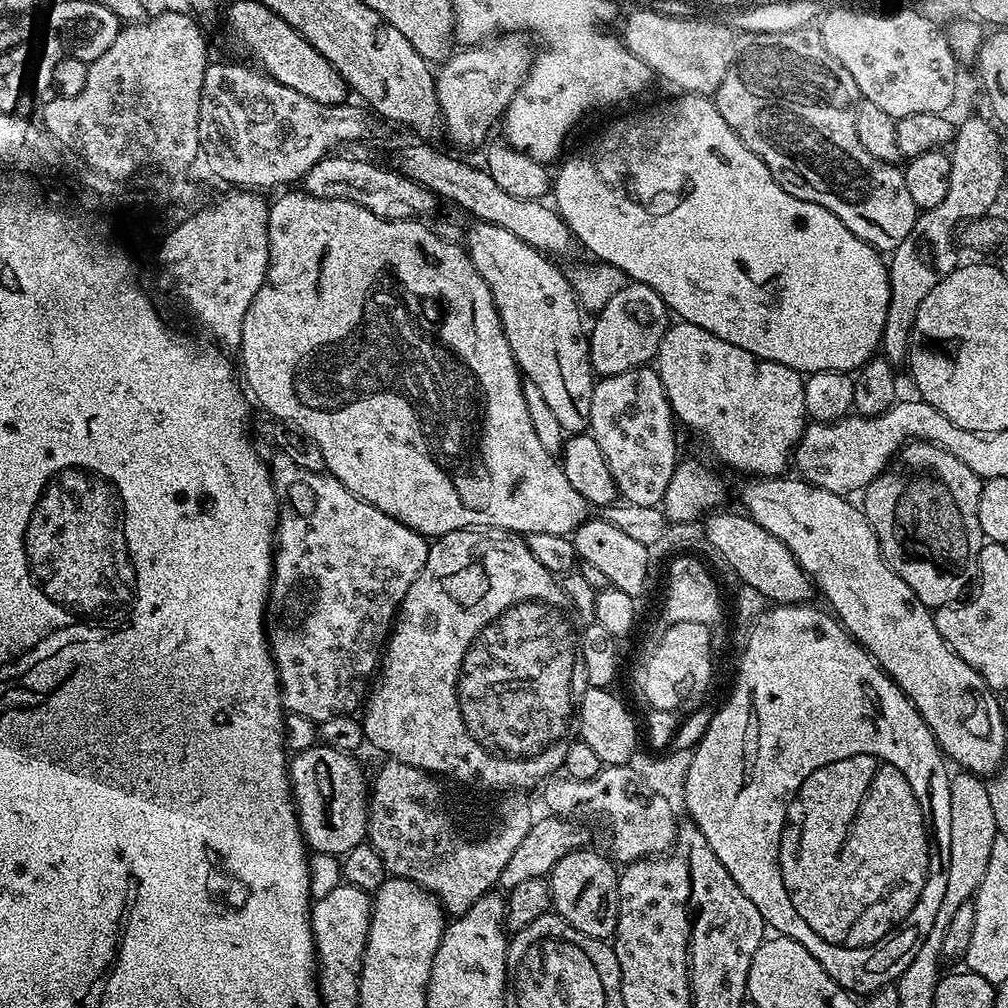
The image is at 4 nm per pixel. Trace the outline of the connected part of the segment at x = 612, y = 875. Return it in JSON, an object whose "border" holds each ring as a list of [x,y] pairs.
{"border":[[[588,846],[575,848],[552,867],[547,877],[548,886],[552,890],[552,908],[555,915],[561,916],[570,926],[574,926],[574,930],[582,930],[582,934],[602,941],[615,937],[620,913],[618,868],[605,856],[600,852],[591,852]]]}

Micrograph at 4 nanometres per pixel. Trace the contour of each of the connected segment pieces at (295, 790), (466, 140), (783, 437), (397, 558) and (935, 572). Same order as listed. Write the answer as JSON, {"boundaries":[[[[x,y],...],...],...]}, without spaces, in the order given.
{"boundaries":[[[[315,746],[295,753],[288,765],[292,799],[300,817],[300,833],[312,852],[343,856],[354,846],[365,843],[368,834],[370,780],[347,752]]],[[[501,33],[494,37],[491,37],[490,39],[487,39],[485,42],[482,42],[478,45],[473,45],[464,49],[461,49],[460,51],[456,53],[454,56],[450,57],[449,55],[440,65],[437,69],[437,72],[435,73],[435,79],[436,79],[436,101],[439,102],[439,108],[440,108],[440,118],[442,121],[442,124],[445,124],[446,126],[446,134],[447,136],[458,146],[462,146],[464,148],[476,148],[481,143],[481,146],[487,141],[487,134],[488,130],[491,128],[492,124],[495,122],[497,123],[497,120],[501,117],[501,114],[505,109],[508,108],[510,101],[513,100],[513,96],[516,93],[516,89],[518,85],[523,81],[524,77],[528,75],[528,71],[531,68],[531,61],[532,61],[532,50],[529,50],[528,44],[525,41],[527,40],[521,33]]],[[[676,322],[668,327],[656,351],[654,367],[660,374],[673,417],[690,431],[697,432],[722,463],[748,472],[744,474],[752,478],[785,475],[784,467],[787,464],[789,467],[808,420],[805,377],[801,373],[773,360],[758,358],[718,338],[718,334],[710,334],[710,330],[687,322]]],[[[283,458],[271,461],[270,468],[278,485],[280,518],[266,608],[271,613],[270,647],[280,679],[280,698],[289,713],[315,722],[349,715],[365,703],[402,598],[426,566],[429,541],[350,494],[342,482],[324,472],[295,468]]],[[[914,440],[905,444],[896,453],[890,467],[881,476],[874,477],[862,493],[862,499],[864,499],[862,511],[878,538],[880,552],[884,556],[884,561],[898,574],[898,578],[902,578],[902,582],[906,582],[906,586],[910,586],[910,590],[914,590],[914,594],[930,610],[955,605],[965,595],[965,593],[963,594],[964,587],[971,580],[973,583],[974,577],[977,575],[976,559],[980,553],[980,548],[986,542],[982,534],[982,526],[978,526],[978,498],[983,489],[984,486],[980,476],[974,474],[974,470],[970,470],[970,466],[965,466],[963,462],[958,462],[958,458],[954,458],[954,454],[942,450],[937,444],[927,444],[924,440]]]]}

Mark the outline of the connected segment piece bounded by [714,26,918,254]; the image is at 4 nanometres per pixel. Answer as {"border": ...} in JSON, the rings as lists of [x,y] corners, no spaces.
{"border":[[[807,26],[785,30],[782,33],[750,32],[743,39],[745,39],[744,45],[741,43],[737,47],[732,65],[728,67],[729,76],[722,78],[722,82],[716,87],[714,93],[716,109],[718,114],[722,114],[722,118],[726,118],[726,126],[730,126],[730,130],[734,130],[734,134],[738,134],[738,138],[742,138],[745,146],[754,150],[754,154],[758,154],[758,158],[762,158],[762,162],[766,162],[766,170],[774,178],[774,182],[778,182],[778,186],[782,186],[782,190],[786,190],[786,194],[794,194],[794,198],[802,198],[806,202],[814,202],[818,206],[830,210],[859,240],[864,240],[881,254],[891,254],[898,246],[902,246],[902,238],[906,238],[906,234],[910,234],[918,215],[916,203],[914,198],[910,198],[910,190],[906,187],[903,171],[895,164],[887,164],[874,158],[874,154],[866,154],[862,142],[858,142],[858,130],[854,130],[854,112],[861,99],[860,91],[854,82],[854,74],[850,74],[850,70],[846,70],[842,66],[842,62],[838,62],[830,54],[830,50],[826,50],[824,40],[820,37],[819,27]]]}

